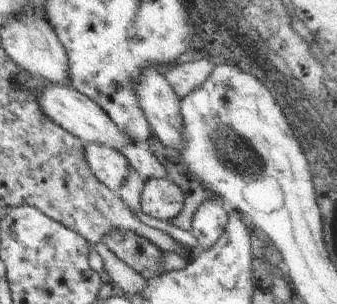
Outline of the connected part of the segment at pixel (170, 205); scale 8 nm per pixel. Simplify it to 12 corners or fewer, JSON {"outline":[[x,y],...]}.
{"outline":[[147,179],[141,210],[171,220],[184,194],[171,179]]}

